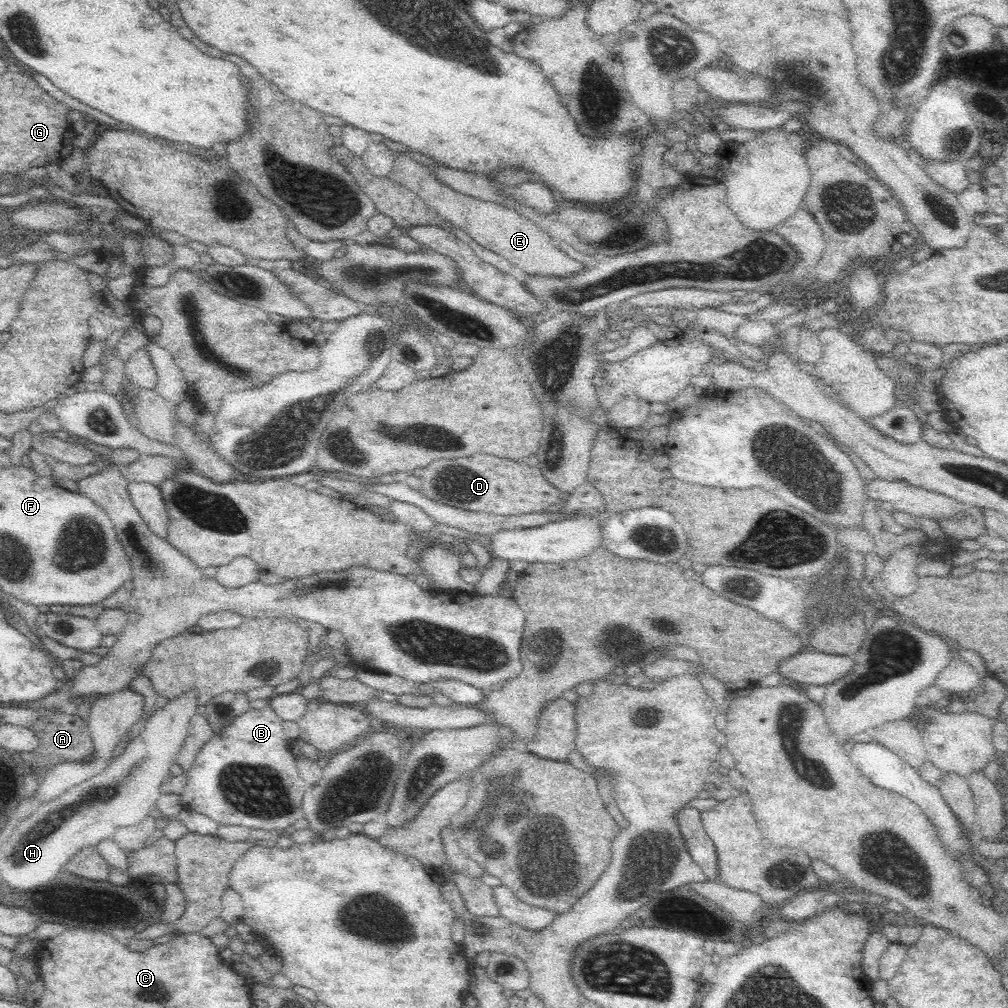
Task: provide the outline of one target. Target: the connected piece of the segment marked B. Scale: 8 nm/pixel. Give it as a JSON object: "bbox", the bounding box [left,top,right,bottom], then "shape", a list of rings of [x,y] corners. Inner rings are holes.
{"bbox":[181,706,310,828],"shape":[[[269,706],[259,710],[251,708],[225,726],[226,728],[220,734],[213,735],[200,749],[194,766],[185,772],[188,782],[181,794],[183,808],[205,814],[219,825],[258,828],[258,820],[252,820],[250,816],[242,816],[240,810],[226,796],[222,796],[220,776],[224,776],[226,768],[264,766],[264,768],[272,768],[276,772],[276,776],[280,778],[280,782],[290,798],[292,810],[302,814],[300,804],[302,804],[304,793],[310,786],[304,782],[296,770],[296,758],[290,752],[289,740],[284,734],[282,722],[283,720]],[[234,818],[238,818],[238,820],[234,820]]]}

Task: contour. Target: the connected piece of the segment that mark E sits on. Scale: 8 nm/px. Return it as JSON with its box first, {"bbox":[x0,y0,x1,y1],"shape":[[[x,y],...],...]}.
{"bbox":[390,152,582,276],"shape":[[[394,152],[394,168],[390,171],[390,178],[400,182],[402,186],[408,186],[411,191],[414,191],[428,206],[436,209],[436,212],[451,225],[461,228],[468,236],[480,246],[489,249],[491,252],[504,257],[510,264],[516,268],[520,268],[527,275],[539,274],[540,276],[568,276],[568,274],[574,274],[574,272],[580,272],[582,270],[582,263],[570,258],[567,254],[559,249],[558,243],[545,233],[543,229],[536,226],[529,218],[518,214],[514,210],[507,209],[506,207],[499,205],[495,202],[483,201],[466,194],[460,194],[453,188],[446,186],[443,182],[440,182],[433,175],[432,170],[428,166],[422,166],[422,163],[414,161],[408,154],[402,154],[402,152]]]}

